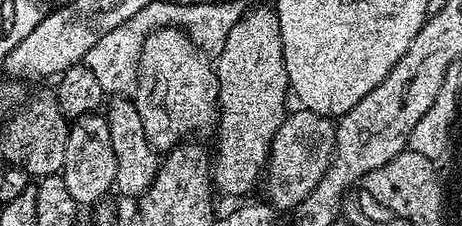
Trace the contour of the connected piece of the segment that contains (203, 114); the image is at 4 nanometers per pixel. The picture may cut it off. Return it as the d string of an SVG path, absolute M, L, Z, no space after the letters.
M179 27L160 28L150 33L146 37L145 44L142 45L134 102L148 144L157 152L167 153L171 147L195 136L192 135L195 131L204 131L211 123L213 126L217 122L220 86L218 85L215 66L192 43L187 31L180 30Z

